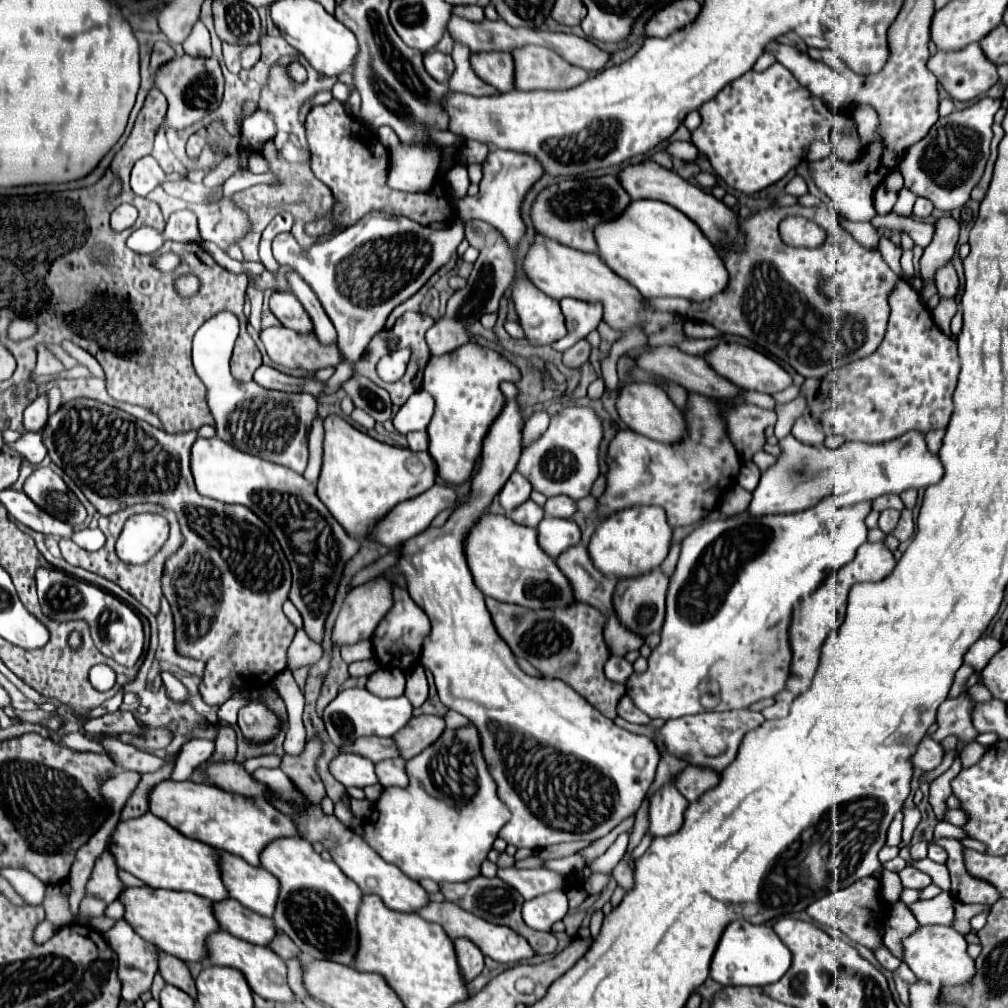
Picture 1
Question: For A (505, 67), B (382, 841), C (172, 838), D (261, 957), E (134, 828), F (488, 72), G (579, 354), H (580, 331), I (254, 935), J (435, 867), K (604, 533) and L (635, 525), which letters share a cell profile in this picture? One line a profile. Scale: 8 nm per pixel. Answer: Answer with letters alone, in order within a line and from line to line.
A F
B J
C E
D
G
H
I
K L

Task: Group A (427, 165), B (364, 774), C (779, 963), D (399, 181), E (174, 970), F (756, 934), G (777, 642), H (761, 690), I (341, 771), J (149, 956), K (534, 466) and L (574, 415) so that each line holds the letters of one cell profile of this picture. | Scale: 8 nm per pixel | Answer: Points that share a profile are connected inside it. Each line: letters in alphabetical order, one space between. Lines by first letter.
A D
B I
C F
E
G H
J
K L

